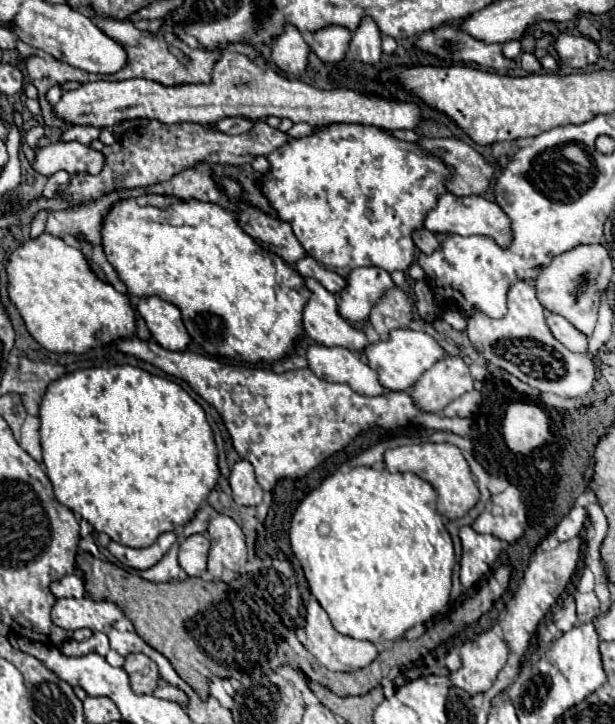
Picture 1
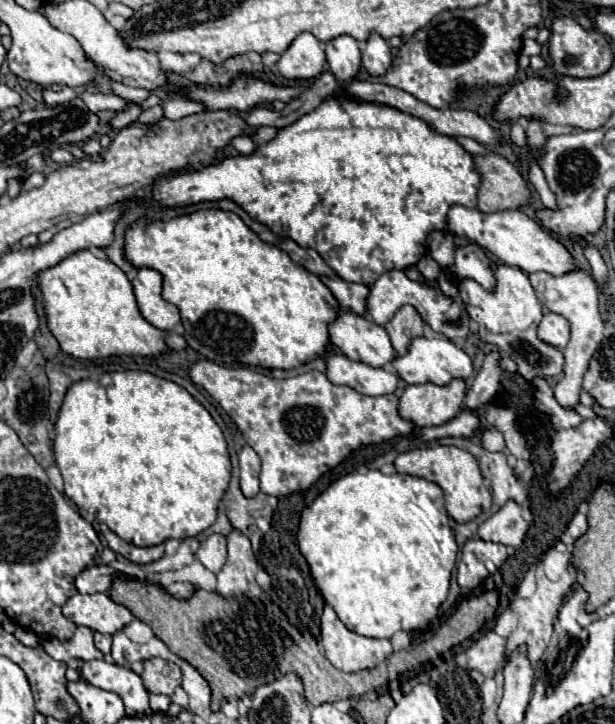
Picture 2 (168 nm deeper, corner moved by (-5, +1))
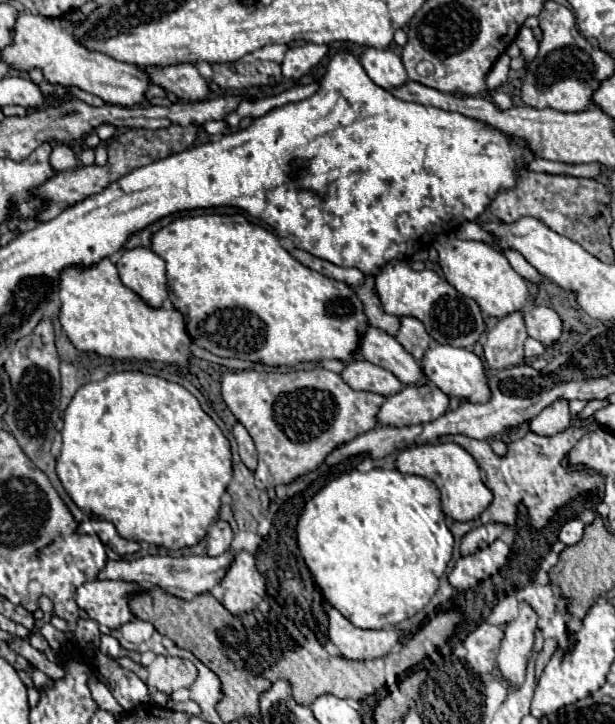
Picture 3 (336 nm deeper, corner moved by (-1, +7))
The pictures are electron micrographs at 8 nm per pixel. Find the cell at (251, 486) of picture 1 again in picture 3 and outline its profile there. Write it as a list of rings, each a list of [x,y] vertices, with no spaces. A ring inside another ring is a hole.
[[[236,424],[234,430],[232,430],[236,442],[238,442],[238,454],[242,458],[242,462],[246,464],[246,468],[250,472],[256,470],[256,448],[254,448],[254,442],[250,438],[250,434],[246,432],[246,428],[242,424]]]

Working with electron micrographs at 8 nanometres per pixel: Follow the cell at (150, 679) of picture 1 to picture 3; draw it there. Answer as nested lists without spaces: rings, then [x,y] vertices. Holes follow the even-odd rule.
[[[156,656],[156,660],[146,670],[148,670],[146,684],[158,688],[164,694],[172,694],[178,688],[190,688],[198,674],[196,666],[190,660],[172,656]]]

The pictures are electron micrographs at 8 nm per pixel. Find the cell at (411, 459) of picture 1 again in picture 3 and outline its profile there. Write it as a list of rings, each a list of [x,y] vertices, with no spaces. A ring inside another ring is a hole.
[[[422,444],[406,448],[398,454],[396,468],[404,474],[418,474],[432,480],[442,494],[442,512],[454,520],[474,520],[492,502],[492,492],[484,486],[474,456],[458,444]]]

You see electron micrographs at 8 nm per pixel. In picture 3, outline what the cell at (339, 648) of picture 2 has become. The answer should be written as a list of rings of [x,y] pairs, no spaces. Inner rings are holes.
[[[336,608],[328,610],[328,638],[346,660],[372,660],[390,652],[398,642],[394,630],[362,630],[352,626]]]

